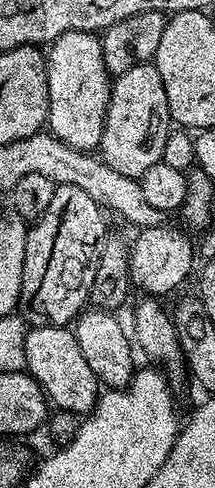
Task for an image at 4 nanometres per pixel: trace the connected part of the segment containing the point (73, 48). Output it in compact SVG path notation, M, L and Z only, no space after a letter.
M89 30L65 32L50 43L45 57L50 108L48 131L75 150L94 151L103 135L113 81L105 68L102 41Z

